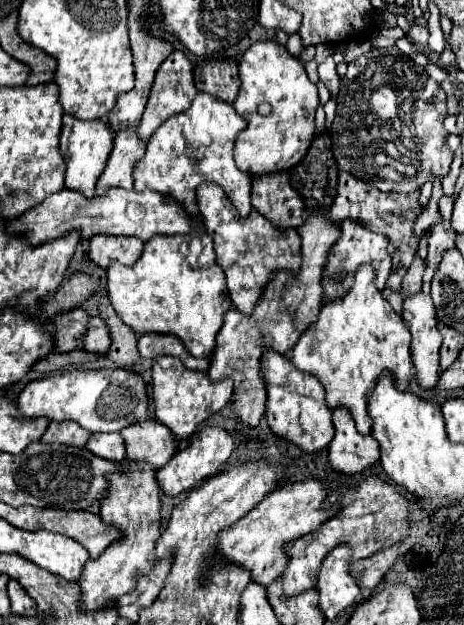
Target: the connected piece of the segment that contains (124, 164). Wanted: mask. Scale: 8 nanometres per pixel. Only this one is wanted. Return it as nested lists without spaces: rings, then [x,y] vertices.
[[[123,127],[123,129],[119,129],[117,135],[115,135],[115,147],[113,147],[113,151],[111,151],[111,155],[109,155],[107,167],[105,167],[103,175],[101,175],[99,181],[97,181],[97,191],[95,191],[95,195],[99,195],[99,191],[103,191],[103,189],[107,189],[107,187],[133,189],[131,171],[133,171],[137,159],[145,153],[145,149],[147,149],[147,141],[143,141],[143,139],[139,137],[137,127]]]

